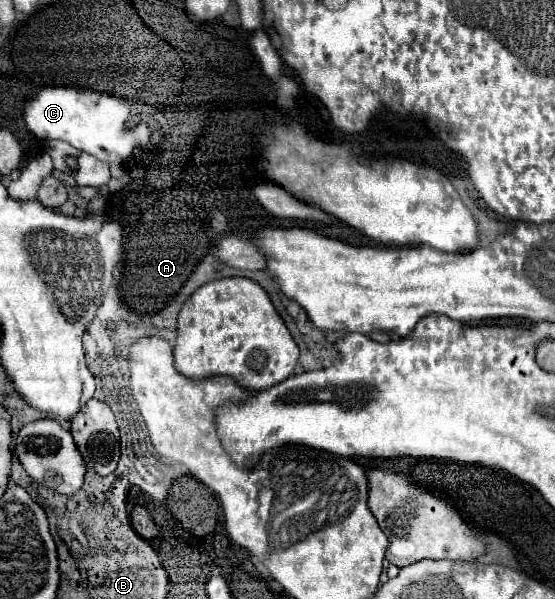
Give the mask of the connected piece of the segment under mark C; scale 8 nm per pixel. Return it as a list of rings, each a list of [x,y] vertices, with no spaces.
[[[42,87],[24,103],[22,115],[34,137],[42,141],[66,141],[76,149],[108,163],[122,163],[132,147],[136,147],[136,137],[140,137],[136,129],[128,127],[132,111],[122,101],[116,101],[116,97],[100,95],[98,91],[84,91],[76,87]]]

